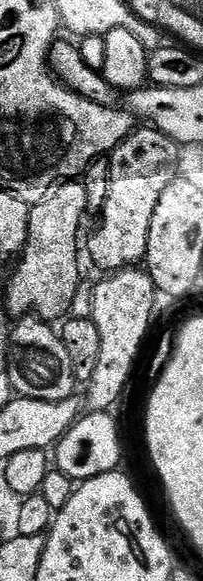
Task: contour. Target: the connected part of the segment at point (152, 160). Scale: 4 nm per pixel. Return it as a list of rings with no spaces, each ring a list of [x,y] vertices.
[[[138,128],[108,156],[111,187],[97,219],[98,231],[90,238],[90,258],[102,272],[129,270],[146,257],[152,212],[164,196],[164,188],[178,177],[179,143],[153,128]]]

